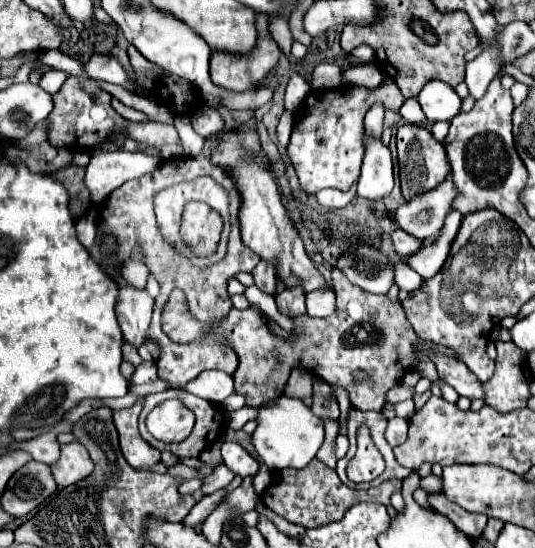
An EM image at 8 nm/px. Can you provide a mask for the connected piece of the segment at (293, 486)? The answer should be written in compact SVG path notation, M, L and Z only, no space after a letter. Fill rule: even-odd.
M312 460L302 470L294 470L294 468L282 470L280 482L276 482L264 490L262 502L272 512L286 518L288 522L296 522L304 528L316 528L316 526L324 526L324 524L342 520L344 514L358 502L378 502L378 504L388 506L394 490L400 490L400 480L386 480L380 486L370 488L370 490L352 490L346 484L342 484L336 470L324 466L318 460Z

